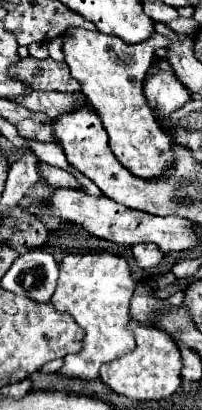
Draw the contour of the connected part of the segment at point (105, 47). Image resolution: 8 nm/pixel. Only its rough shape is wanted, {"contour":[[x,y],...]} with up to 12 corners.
{"contour":[[68,27],[64,61],[136,177],[174,161],[142,95],[156,33],[138,45]]}

